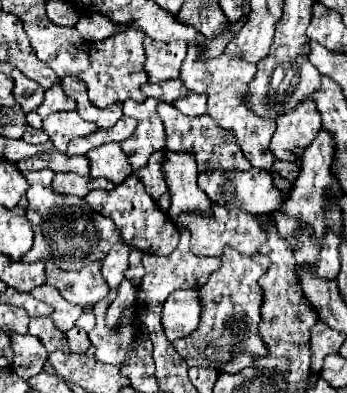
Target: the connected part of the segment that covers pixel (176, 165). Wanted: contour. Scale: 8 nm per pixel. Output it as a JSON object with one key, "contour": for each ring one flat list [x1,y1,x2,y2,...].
{"contour":[[164,150,166,158,162,162,164,180,168,184,172,206,170,206,170,218,176,218,182,212,208,212,210,210,210,198,198,188,196,184,196,162,192,152,170,152]]}

